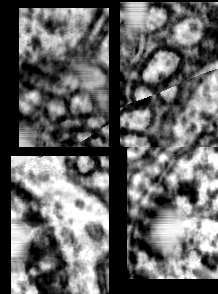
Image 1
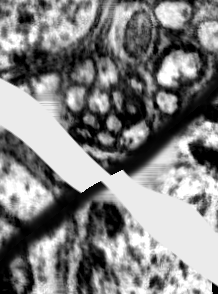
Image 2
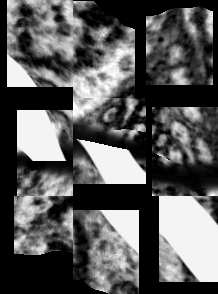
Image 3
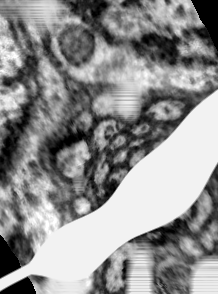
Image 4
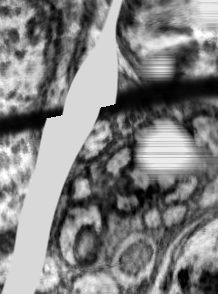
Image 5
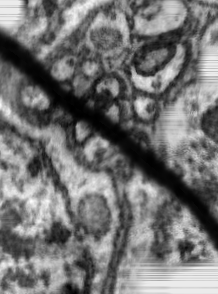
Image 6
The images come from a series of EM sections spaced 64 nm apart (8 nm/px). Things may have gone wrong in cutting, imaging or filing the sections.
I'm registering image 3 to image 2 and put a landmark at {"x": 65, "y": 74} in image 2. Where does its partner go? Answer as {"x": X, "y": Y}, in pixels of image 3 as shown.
{"x": 196, "y": 125}

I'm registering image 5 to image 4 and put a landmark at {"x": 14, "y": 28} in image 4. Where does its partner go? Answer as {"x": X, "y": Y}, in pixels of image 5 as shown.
{"x": 59, "y": 30}

